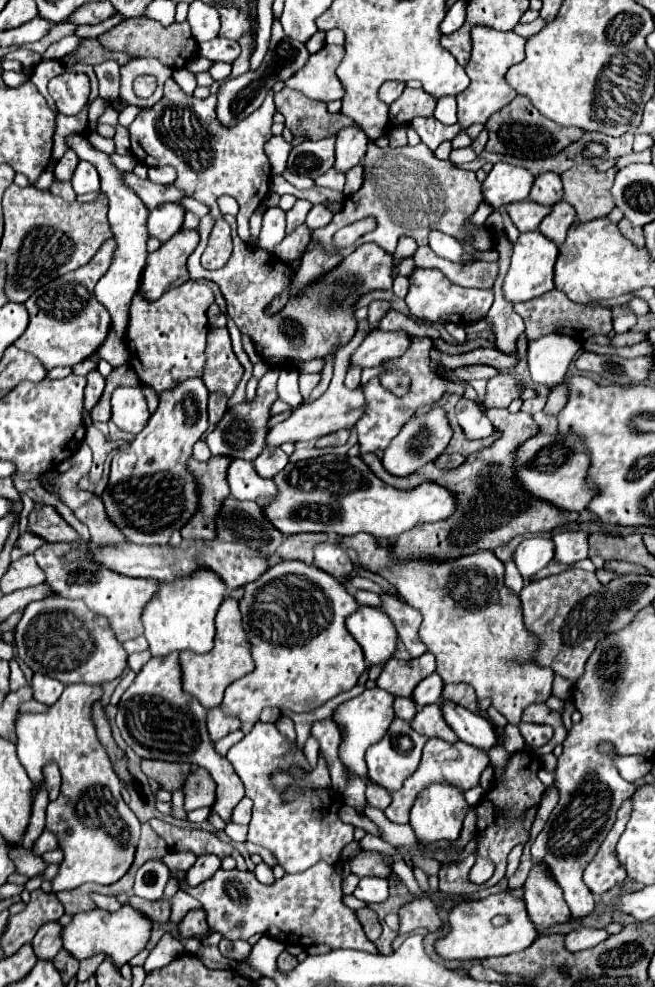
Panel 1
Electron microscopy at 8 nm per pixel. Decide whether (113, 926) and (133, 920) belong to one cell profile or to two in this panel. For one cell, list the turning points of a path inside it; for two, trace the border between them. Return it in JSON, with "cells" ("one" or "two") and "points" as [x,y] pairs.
{"cells":"one","points":[[123,920]]}

